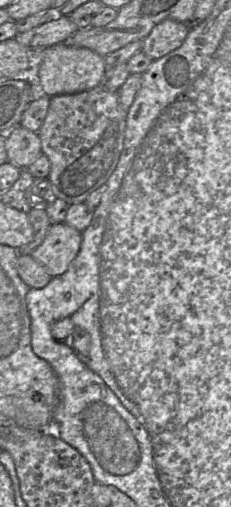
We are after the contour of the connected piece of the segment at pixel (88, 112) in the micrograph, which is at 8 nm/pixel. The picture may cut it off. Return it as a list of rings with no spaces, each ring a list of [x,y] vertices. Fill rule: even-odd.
[[[101,86],[50,97],[48,112],[37,133],[42,153],[50,162],[48,179],[56,198],[69,205],[82,203],[108,181],[123,149],[127,112],[120,104],[117,92]]]

